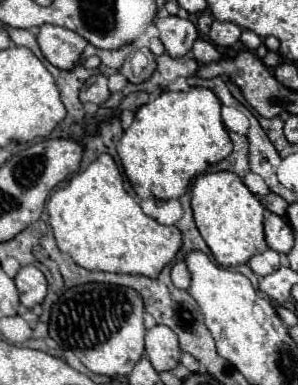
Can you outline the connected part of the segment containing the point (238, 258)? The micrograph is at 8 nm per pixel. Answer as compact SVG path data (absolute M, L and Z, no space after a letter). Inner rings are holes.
M208 172L196 178L192 186L194 222L210 246L214 258L222 266L246 264L252 256L262 254L268 244L264 240L264 206L244 186L234 172Z

